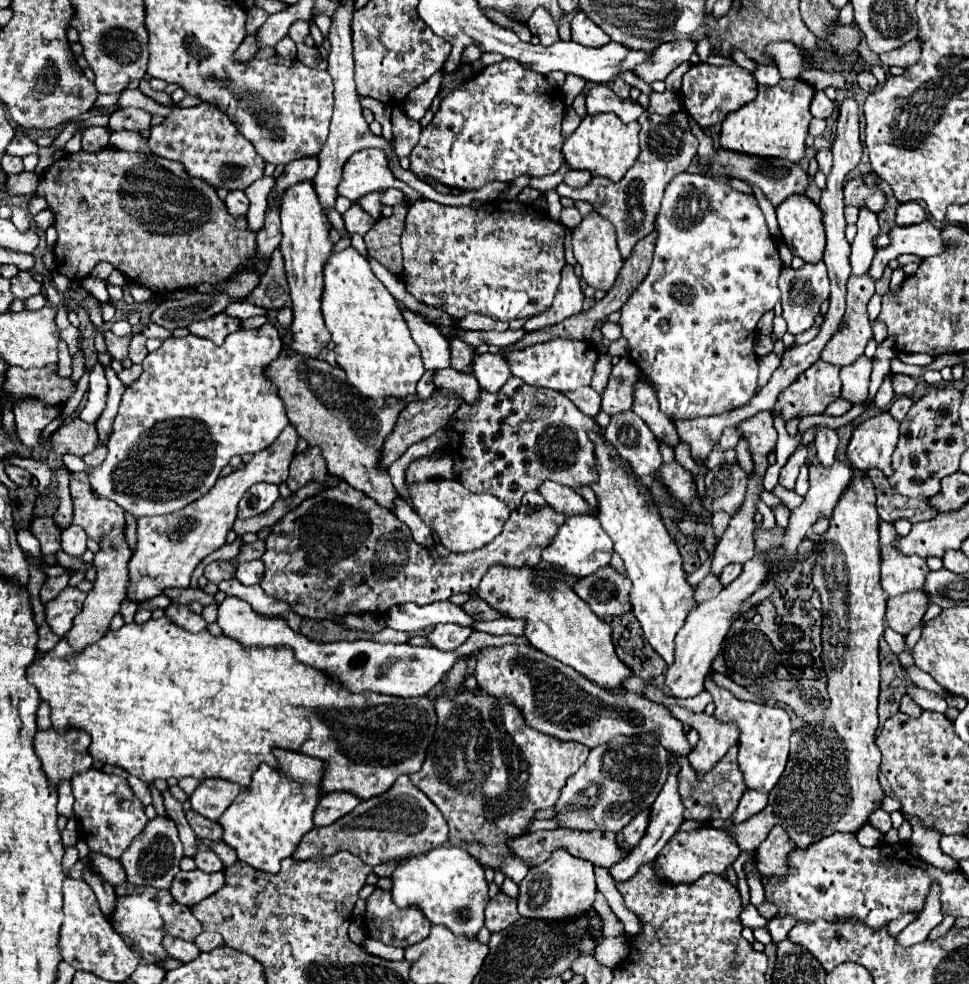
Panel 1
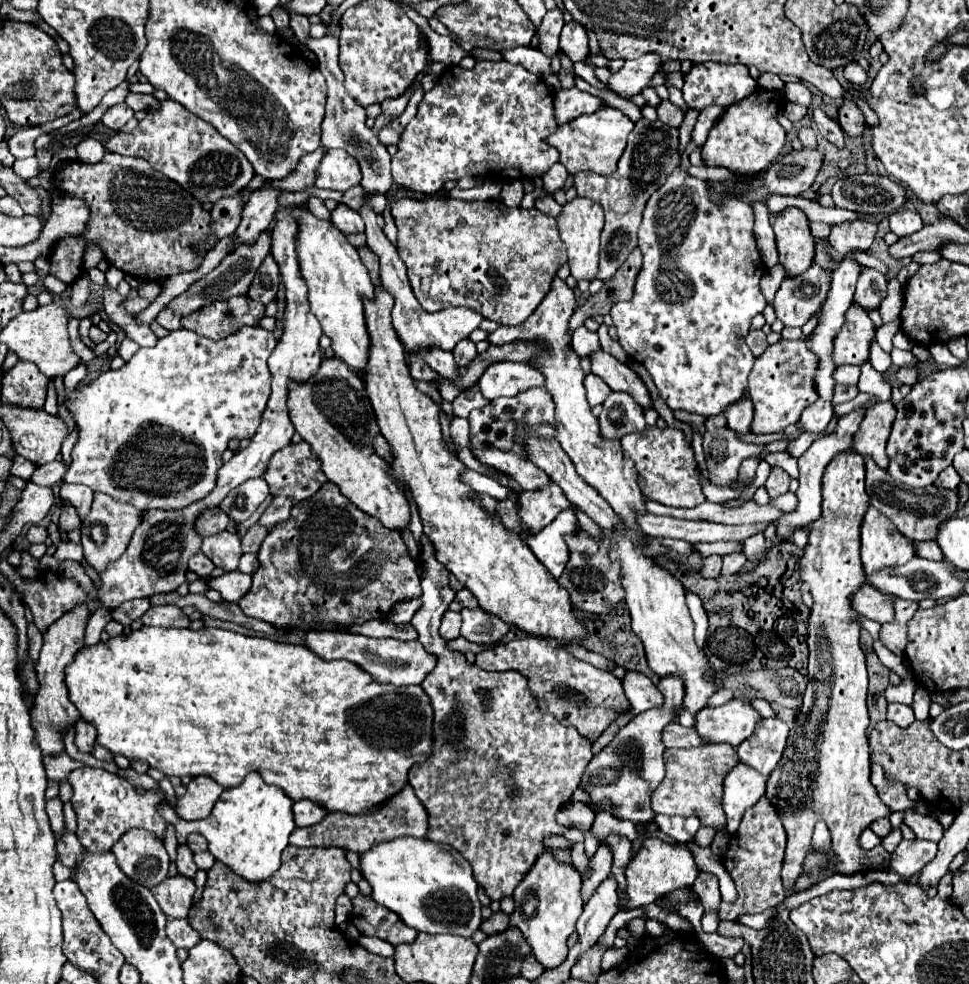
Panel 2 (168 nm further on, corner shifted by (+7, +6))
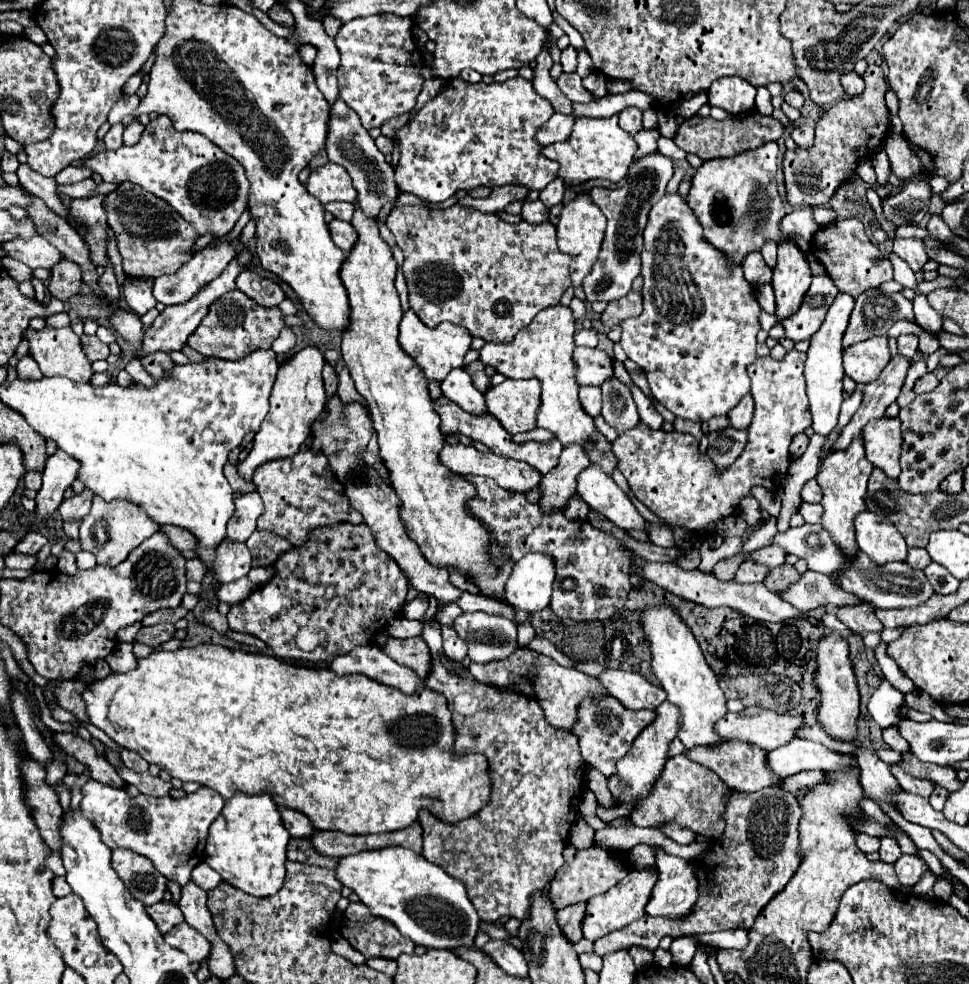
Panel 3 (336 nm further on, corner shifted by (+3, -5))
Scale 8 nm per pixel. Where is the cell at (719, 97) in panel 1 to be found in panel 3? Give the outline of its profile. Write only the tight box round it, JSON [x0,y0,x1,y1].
[708,76,756,114]

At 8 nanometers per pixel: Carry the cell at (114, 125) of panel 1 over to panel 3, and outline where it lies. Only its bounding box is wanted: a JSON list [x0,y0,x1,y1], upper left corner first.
[104,124,124,150]

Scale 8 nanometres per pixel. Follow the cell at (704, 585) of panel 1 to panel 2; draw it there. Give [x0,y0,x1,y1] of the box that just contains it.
[702,555,722,579]

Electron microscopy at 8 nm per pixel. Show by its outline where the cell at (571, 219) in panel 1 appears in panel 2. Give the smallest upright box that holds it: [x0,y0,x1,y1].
[534,195,562,217]

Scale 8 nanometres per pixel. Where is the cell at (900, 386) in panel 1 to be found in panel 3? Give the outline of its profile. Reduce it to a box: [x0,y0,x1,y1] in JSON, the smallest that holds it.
[914,374,938,394]

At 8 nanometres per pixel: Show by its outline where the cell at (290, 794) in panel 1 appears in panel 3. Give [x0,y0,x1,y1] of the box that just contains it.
[206,794,290,896]

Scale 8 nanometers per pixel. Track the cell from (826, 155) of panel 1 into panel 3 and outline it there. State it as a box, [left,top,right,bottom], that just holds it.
[792,124,814,148]

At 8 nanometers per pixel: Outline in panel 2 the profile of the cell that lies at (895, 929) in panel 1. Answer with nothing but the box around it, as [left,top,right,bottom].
[890,839,936,879]

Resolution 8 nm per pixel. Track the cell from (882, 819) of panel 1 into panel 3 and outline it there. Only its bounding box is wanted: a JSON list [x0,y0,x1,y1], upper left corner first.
[878,836,902,864]

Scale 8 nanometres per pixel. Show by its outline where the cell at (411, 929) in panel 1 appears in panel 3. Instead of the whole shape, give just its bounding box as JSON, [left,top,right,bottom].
[342,902,416,960]

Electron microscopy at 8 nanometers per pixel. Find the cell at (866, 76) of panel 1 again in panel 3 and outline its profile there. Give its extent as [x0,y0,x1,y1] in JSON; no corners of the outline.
[840,72,864,96]

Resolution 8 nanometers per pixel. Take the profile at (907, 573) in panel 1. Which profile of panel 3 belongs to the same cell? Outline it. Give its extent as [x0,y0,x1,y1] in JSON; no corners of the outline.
[856,512,908,564]

